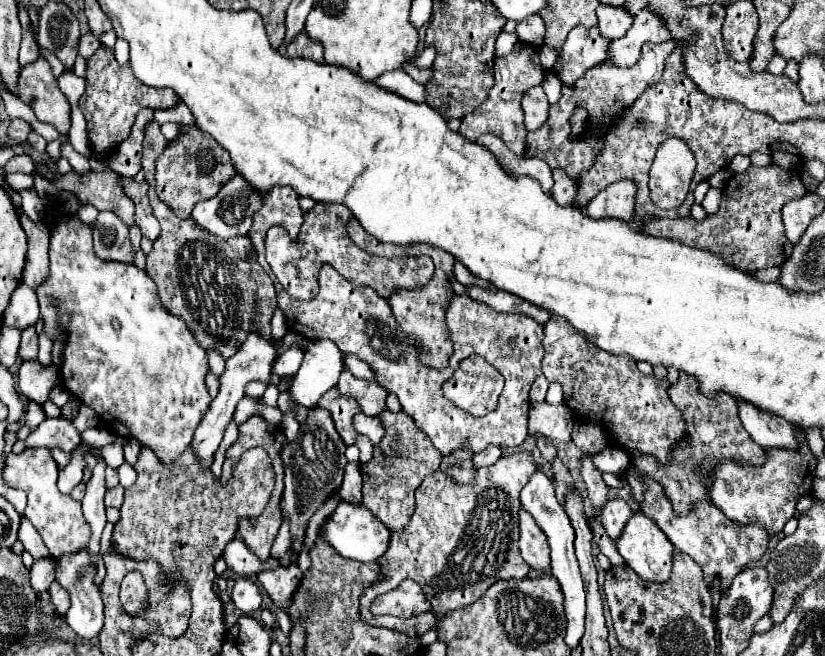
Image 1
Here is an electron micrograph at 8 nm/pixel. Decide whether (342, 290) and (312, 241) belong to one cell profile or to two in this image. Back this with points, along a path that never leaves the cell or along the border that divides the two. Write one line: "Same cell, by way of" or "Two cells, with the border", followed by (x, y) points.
Two cells, with the border (315, 298), (319, 292), (319, 273), (324, 265), (332, 266), (343, 278), (351, 282), (353, 286), (364, 286), (370, 289)

